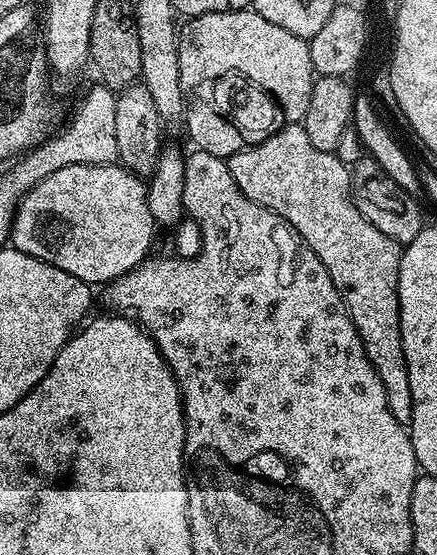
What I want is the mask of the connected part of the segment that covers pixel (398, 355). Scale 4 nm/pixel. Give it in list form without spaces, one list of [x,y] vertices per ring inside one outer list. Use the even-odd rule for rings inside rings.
[[[301,123],[286,124],[276,134],[272,134],[272,138],[264,138],[264,142],[259,144],[245,145],[228,158],[228,163],[232,178],[243,194],[252,198],[252,202],[280,214],[280,218],[284,218],[297,230],[303,242],[314,251],[316,258],[324,262],[324,270],[328,270],[328,278],[332,278],[332,286],[336,286],[360,334],[368,362],[372,362],[376,374],[380,374],[380,382],[384,382],[384,394],[388,398],[388,410],[392,410],[392,418],[409,425],[412,418],[412,385],[408,383],[404,342],[400,334],[398,297],[403,245],[388,238],[388,234],[380,234],[380,230],[376,230],[376,226],[372,226],[372,222],[360,214],[354,204],[354,195],[350,192],[351,169],[335,153],[316,150]]]

